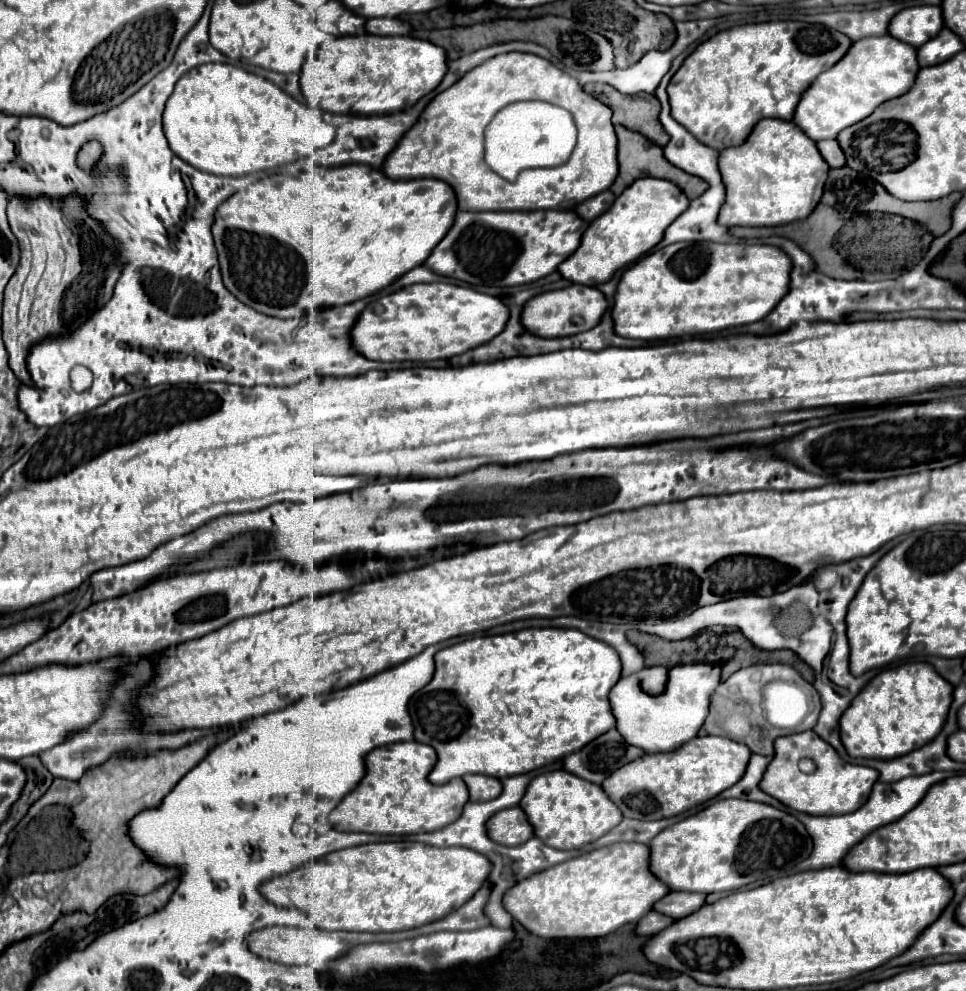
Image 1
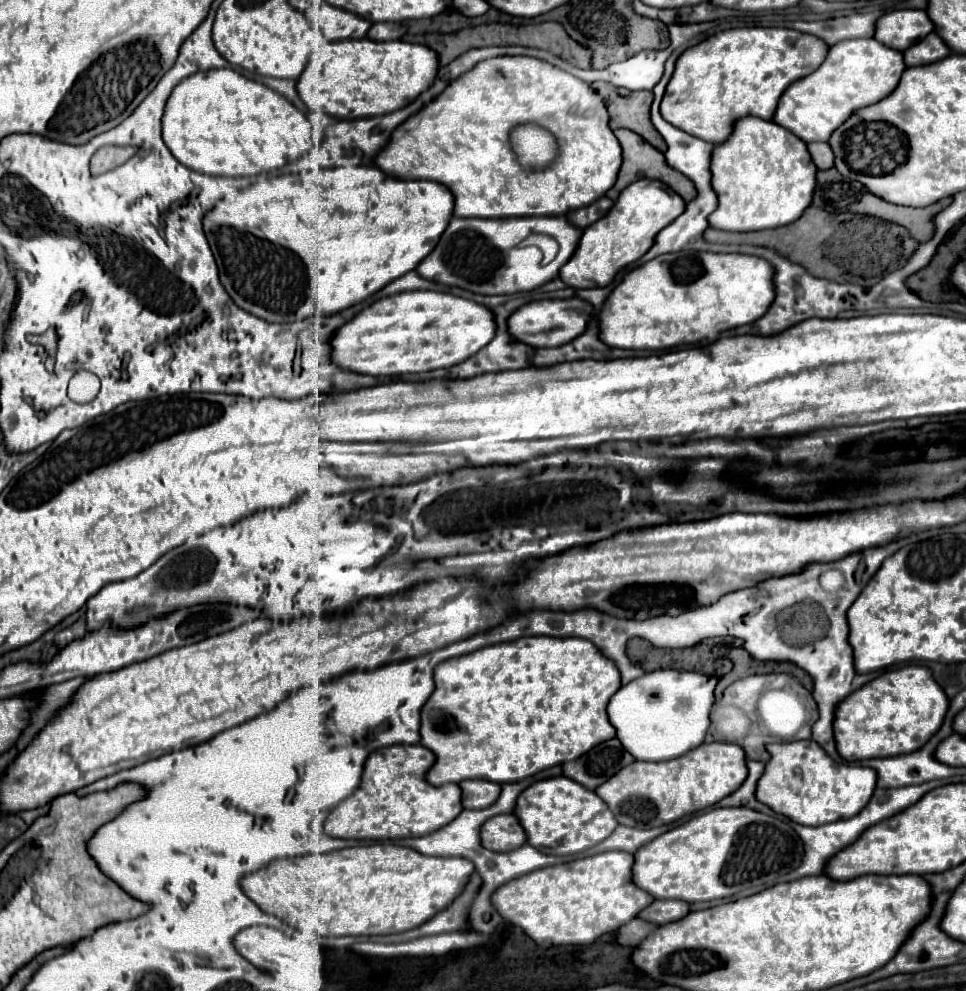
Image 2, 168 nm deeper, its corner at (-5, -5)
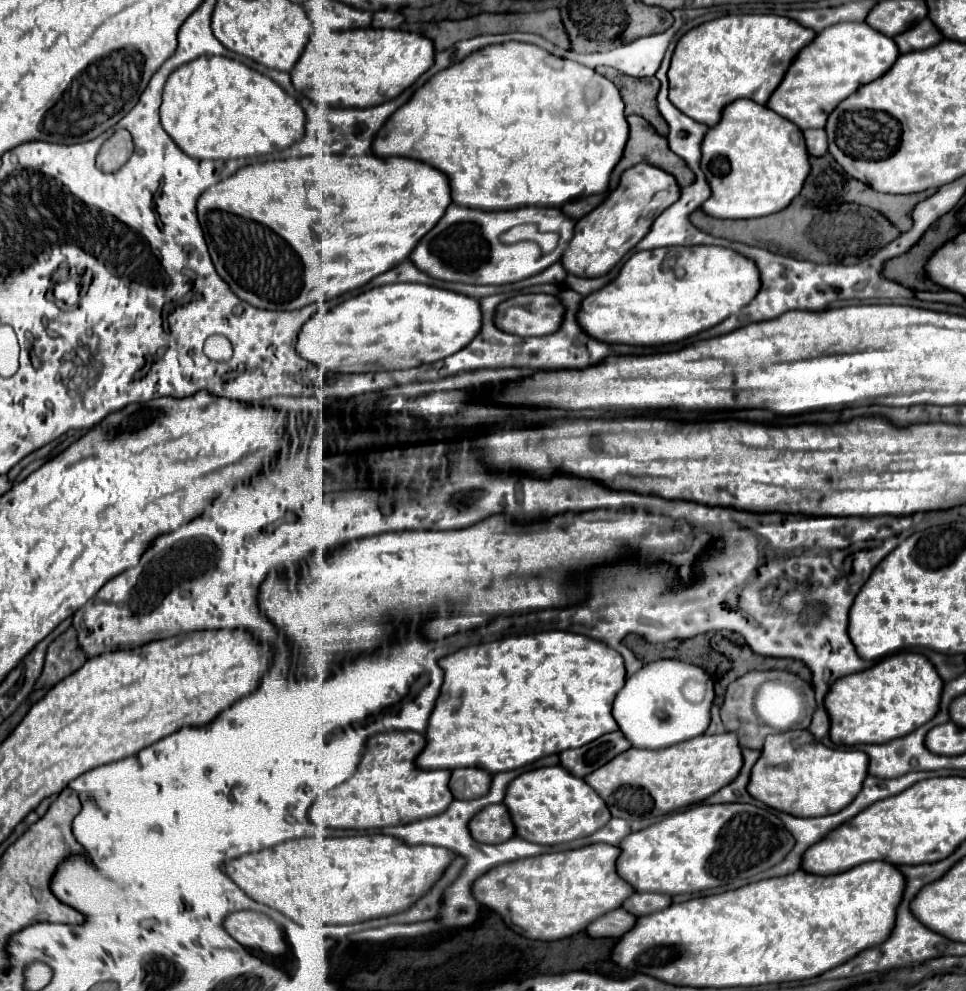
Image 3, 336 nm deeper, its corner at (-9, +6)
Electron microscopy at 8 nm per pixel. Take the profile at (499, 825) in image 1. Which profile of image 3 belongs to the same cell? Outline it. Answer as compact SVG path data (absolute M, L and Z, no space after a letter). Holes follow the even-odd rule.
M504 803L488 805L470 821L470 833L478 843L504 843L514 837L514 823Z

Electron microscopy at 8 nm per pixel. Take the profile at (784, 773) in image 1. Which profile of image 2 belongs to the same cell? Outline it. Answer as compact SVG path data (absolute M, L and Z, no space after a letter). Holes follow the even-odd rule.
M796 740L766 746L770 760L756 784L756 800L804 826L852 818L866 806L876 786L874 770L849 763L836 763L814 740Z

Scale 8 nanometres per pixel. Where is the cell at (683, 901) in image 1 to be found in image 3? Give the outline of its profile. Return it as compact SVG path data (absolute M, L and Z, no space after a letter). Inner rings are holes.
M634 893L630 899L624 901L624 909L634 913L636 917L640 915L650 915L654 911L662 911L672 905L672 897L664 893Z

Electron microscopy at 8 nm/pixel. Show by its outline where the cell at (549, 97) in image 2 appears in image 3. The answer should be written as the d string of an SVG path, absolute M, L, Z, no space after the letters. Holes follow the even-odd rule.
M508 41L488 45L436 73L386 121L378 135L372 143L374 155L410 157L430 163L450 177L454 203L500 211L528 205L562 207L568 201L608 191L610 173L628 141L628 123L624 103L612 81L542 47ZM598 133L602 135L600 141L596 139Z

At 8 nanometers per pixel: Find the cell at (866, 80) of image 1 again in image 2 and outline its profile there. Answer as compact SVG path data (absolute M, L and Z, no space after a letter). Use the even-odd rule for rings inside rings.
M856 38L856 40L842 40L834 46L830 46L826 60L808 76L800 78L798 82L790 84L786 92L778 100L778 108L774 112L774 122L796 134L800 140L808 142L826 142L830 134L858 108L870 106L872 102L880 102L886 98L900 82L902 72L906 70L906 64L902 62L902 52L890 50L888 46L882 46L874 38Z

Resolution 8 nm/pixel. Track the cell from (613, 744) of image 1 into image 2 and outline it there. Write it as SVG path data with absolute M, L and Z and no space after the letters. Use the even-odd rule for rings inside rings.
M618 738L606 740L598 746L594 746L584 756L562 764L562 774L588 790L594 790L608 778L612 778L622 766L632 764L634 758L628 754Z

